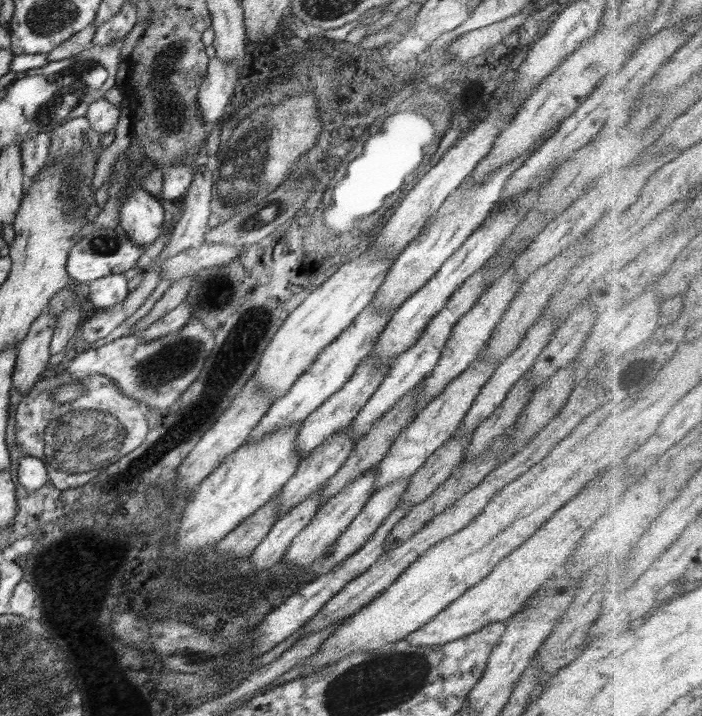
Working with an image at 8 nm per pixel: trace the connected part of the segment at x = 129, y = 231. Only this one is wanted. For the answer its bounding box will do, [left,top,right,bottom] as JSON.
[118,188,164,251]

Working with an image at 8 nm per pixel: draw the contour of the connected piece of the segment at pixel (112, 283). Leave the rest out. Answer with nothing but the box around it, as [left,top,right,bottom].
[84,274,129,309]

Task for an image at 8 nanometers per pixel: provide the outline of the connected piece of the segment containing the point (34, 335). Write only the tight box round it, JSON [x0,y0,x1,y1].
[13,313,57,396]

